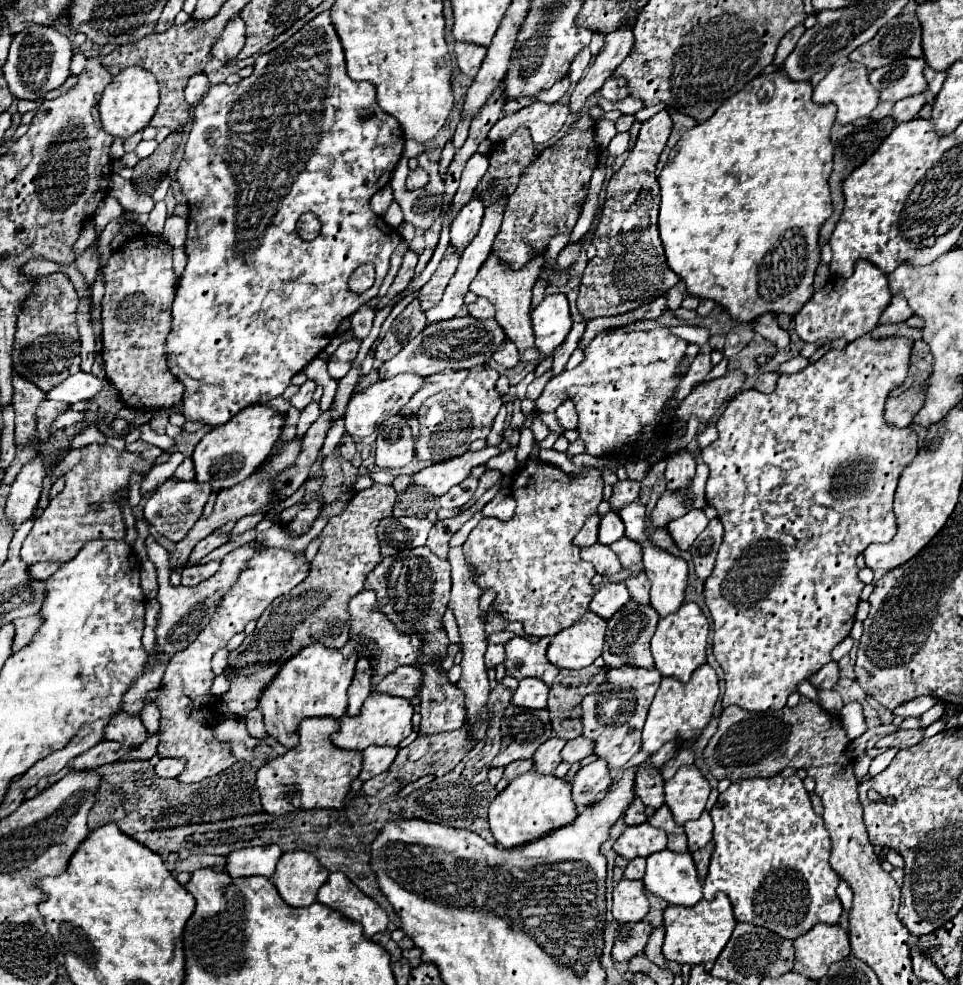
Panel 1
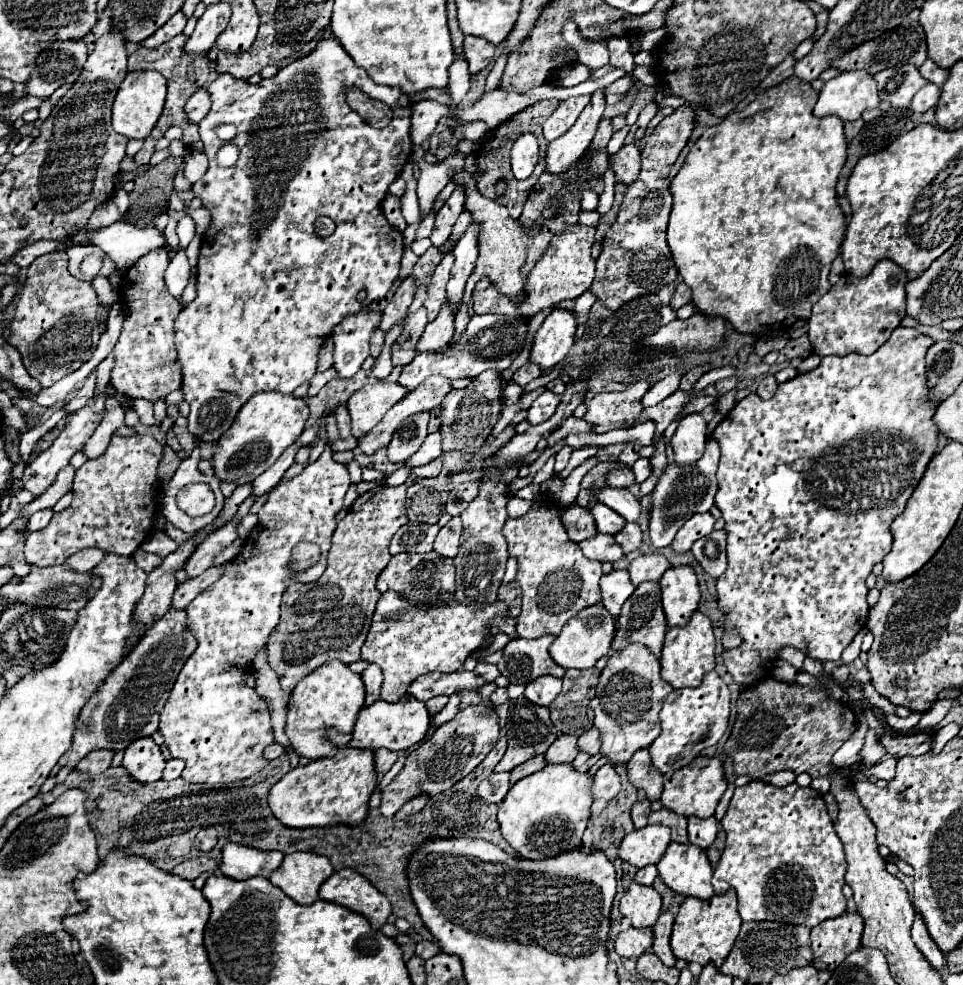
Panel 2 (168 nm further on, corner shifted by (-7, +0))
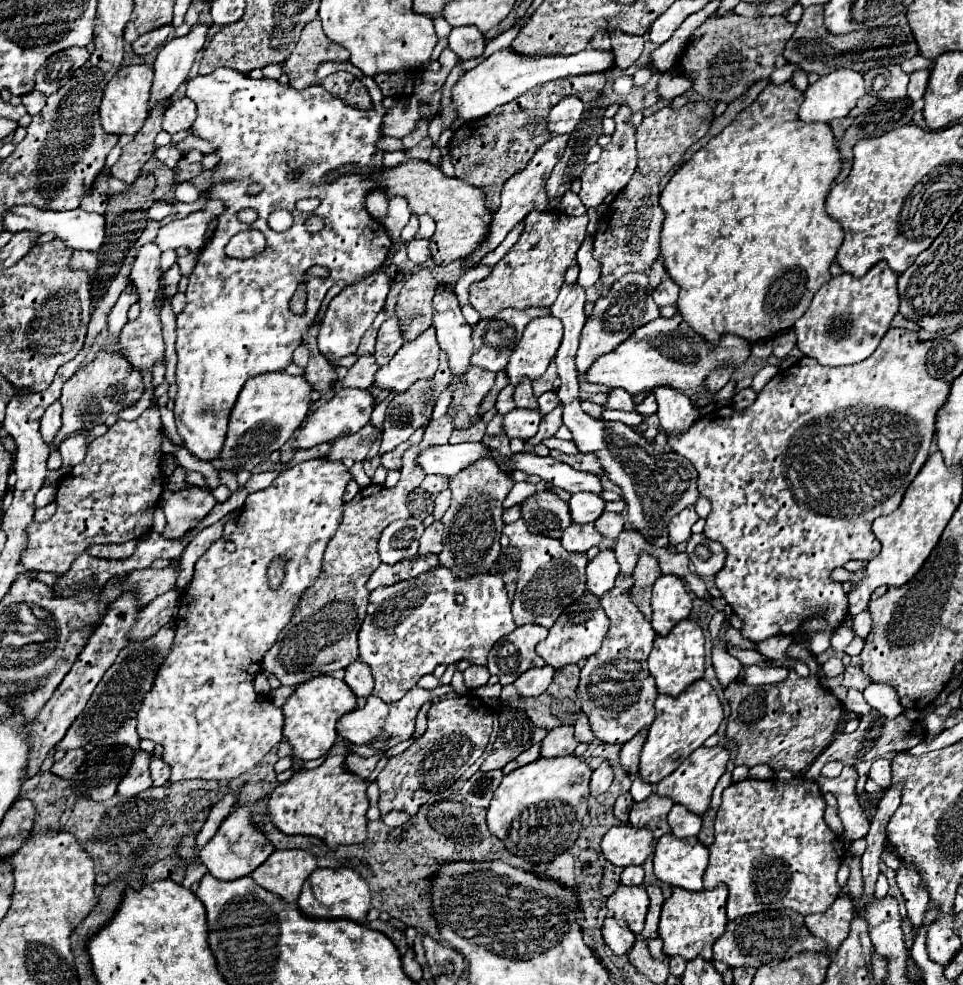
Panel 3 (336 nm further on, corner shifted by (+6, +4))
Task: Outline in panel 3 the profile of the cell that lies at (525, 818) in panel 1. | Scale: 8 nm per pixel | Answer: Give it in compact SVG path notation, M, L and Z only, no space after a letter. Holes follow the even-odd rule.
M539 758L533 764L509 772L487 808L487 824L505 848L531 864L547 864L573 844L587 814L591 768L575 758Z

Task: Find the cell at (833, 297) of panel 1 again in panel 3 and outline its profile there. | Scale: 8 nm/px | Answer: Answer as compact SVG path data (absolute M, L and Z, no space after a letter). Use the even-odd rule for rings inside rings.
M877 262L863 278L843 272L819 288L807 312L795 322L797 346L805 356L811 356L825 366L861 362L879 346L897 314L897 308L897 274L887 266L887 262Z

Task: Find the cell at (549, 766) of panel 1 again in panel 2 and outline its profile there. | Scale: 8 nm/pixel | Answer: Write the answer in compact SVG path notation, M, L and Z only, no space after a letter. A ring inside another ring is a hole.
M562 734L560 738L556 738L556 742L544 754L546 762L550 762L550 764L570 764L580 752L578 746L576 746L576 740L578 738L570 736L570 734Z

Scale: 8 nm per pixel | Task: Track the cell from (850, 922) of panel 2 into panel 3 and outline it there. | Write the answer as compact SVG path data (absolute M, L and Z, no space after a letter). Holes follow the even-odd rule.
M847 896L837 898L833 902L833 906L823 914L805 916L807 930L811 934L819 936L821 940L825 940L825 944L827 944L821 954L831 958L837 952L837 948L841 946L841 942L849 934L849 926L851 926L853 916L855 916L855 904Z

